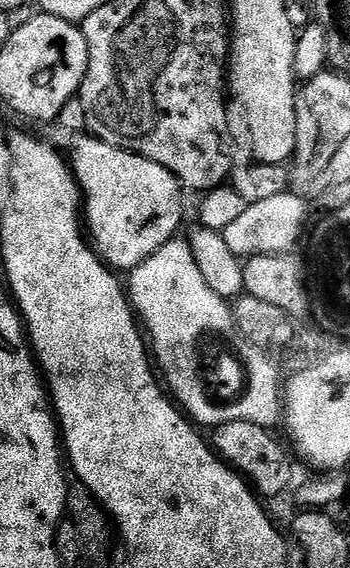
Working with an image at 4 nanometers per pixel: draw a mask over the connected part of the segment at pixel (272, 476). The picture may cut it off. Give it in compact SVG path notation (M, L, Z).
M226 421L211 432L212 439L210 435L211 446L221 460L250 481L261 496L280 495L292 483L292 459L272 434L269 428L254 425L254 421Z

